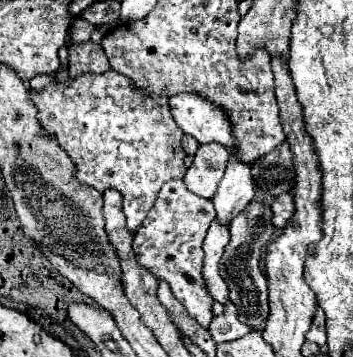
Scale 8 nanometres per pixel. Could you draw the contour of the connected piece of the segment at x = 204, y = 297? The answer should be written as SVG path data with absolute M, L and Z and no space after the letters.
M175 179L163 185L153 209L149 211L149 215L145 217L141 229L135 233L133 239L133 251L137 263L147 271L151 271L155 279L167 281L171 293L183 303L187 313L201 323L203 329L209 329L209 323L213 319L211 313L213 299L209 297L201 277L203 267L201 243L213 219L215 219L213 205L199 195L191 195L191 191L183 187L183 181Z

